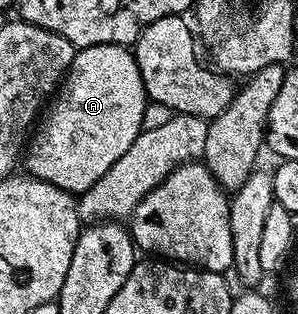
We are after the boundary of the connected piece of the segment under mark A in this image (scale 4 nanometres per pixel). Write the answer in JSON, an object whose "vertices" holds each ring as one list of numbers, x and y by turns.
{"vertices":[[92,45,86,49,77,49,59,92,52,98,28,138,27,152,23,157,23,165,29,168,26,169,28,176,38,177,40,181,51,183,74,195,86,193,121,158,123,151,135,143,142,130,146,104,145,88,136,56,126,46]]}

